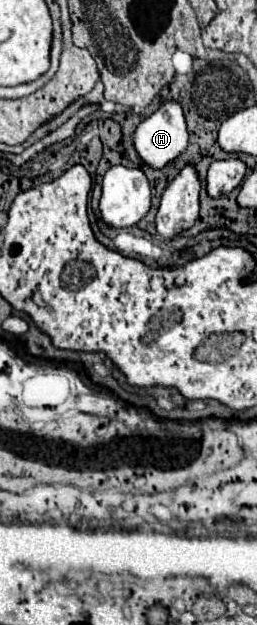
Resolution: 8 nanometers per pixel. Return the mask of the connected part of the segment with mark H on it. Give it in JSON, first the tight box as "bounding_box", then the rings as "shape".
{"bounding_box":[133,101,189,169],"shape":[[[173,101],[161,103],[151,117],[139,123],[133,135],[139,157],[151,169],[161,169],[173,163],[187,149],[187,139],[189,133],[181,105]]]}

